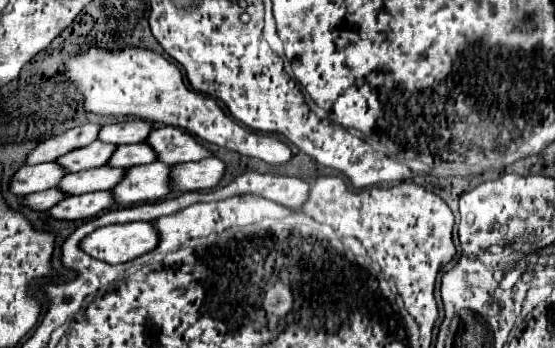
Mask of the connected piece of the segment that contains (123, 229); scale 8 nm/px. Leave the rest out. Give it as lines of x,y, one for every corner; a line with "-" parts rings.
133,222
97,228
79,242
79,248
101,262
123,264
153,250
155,242
157,234
151,222

